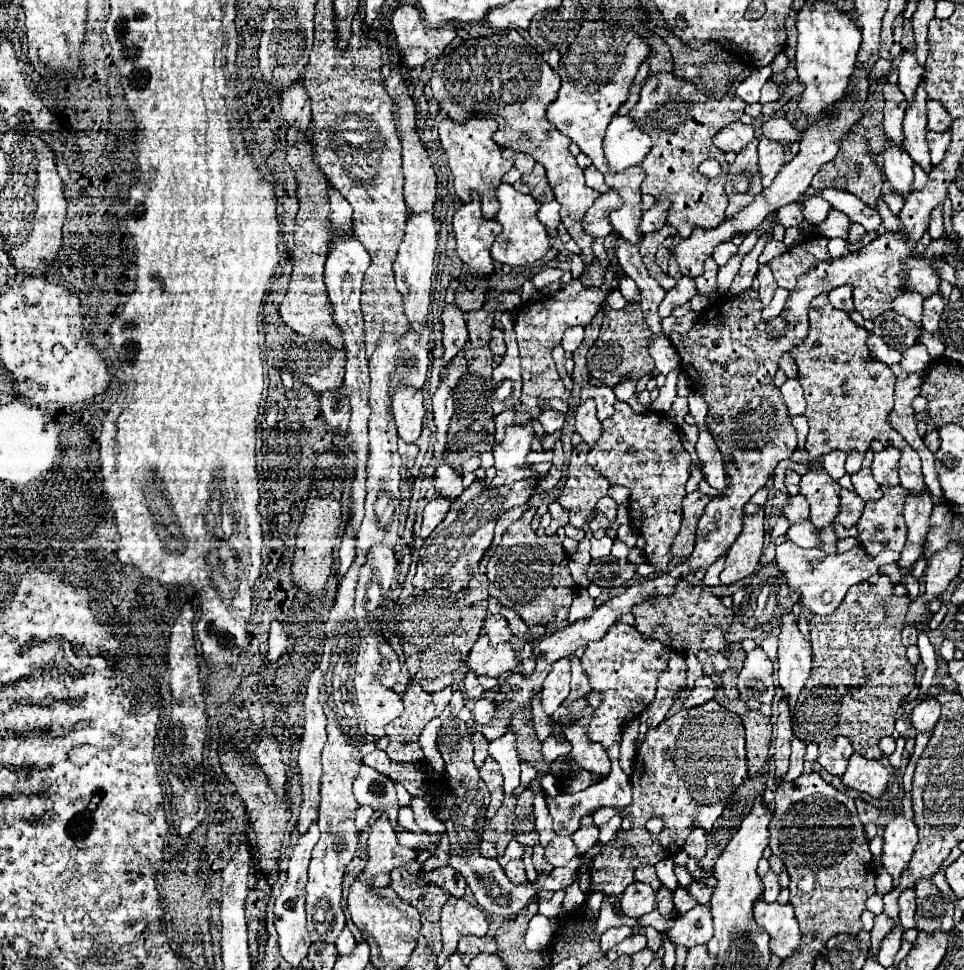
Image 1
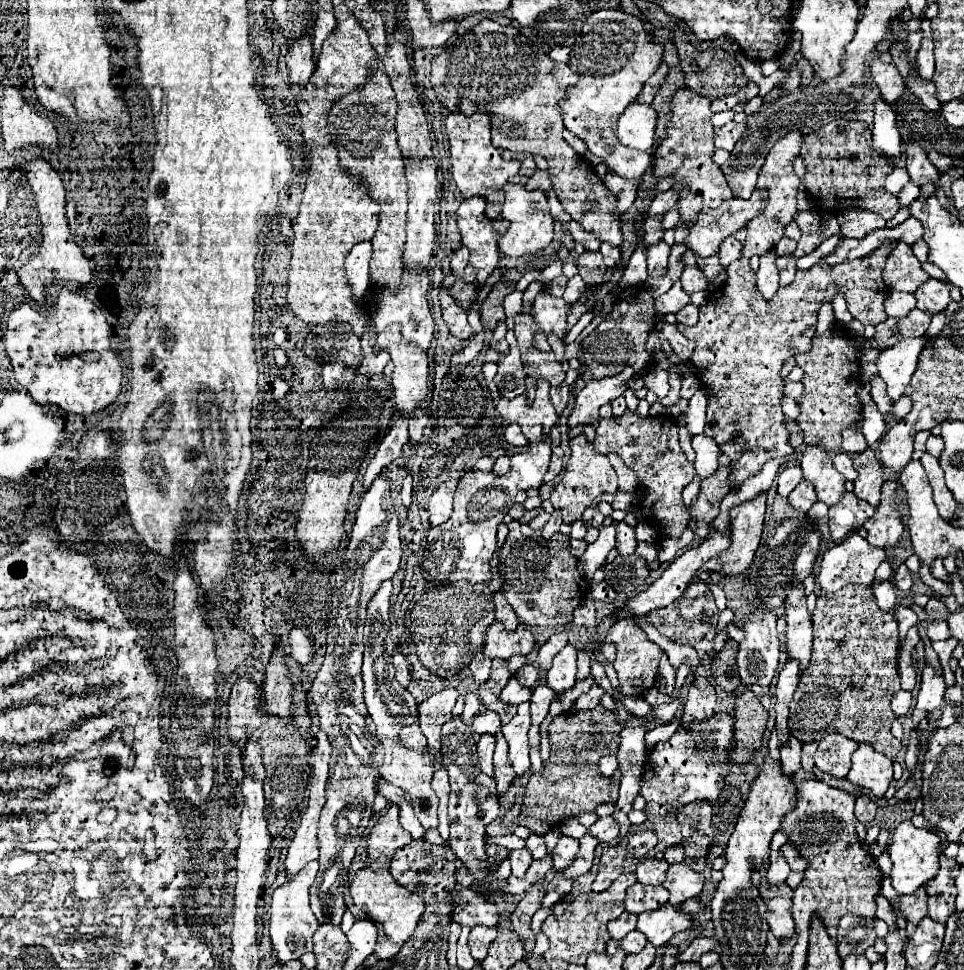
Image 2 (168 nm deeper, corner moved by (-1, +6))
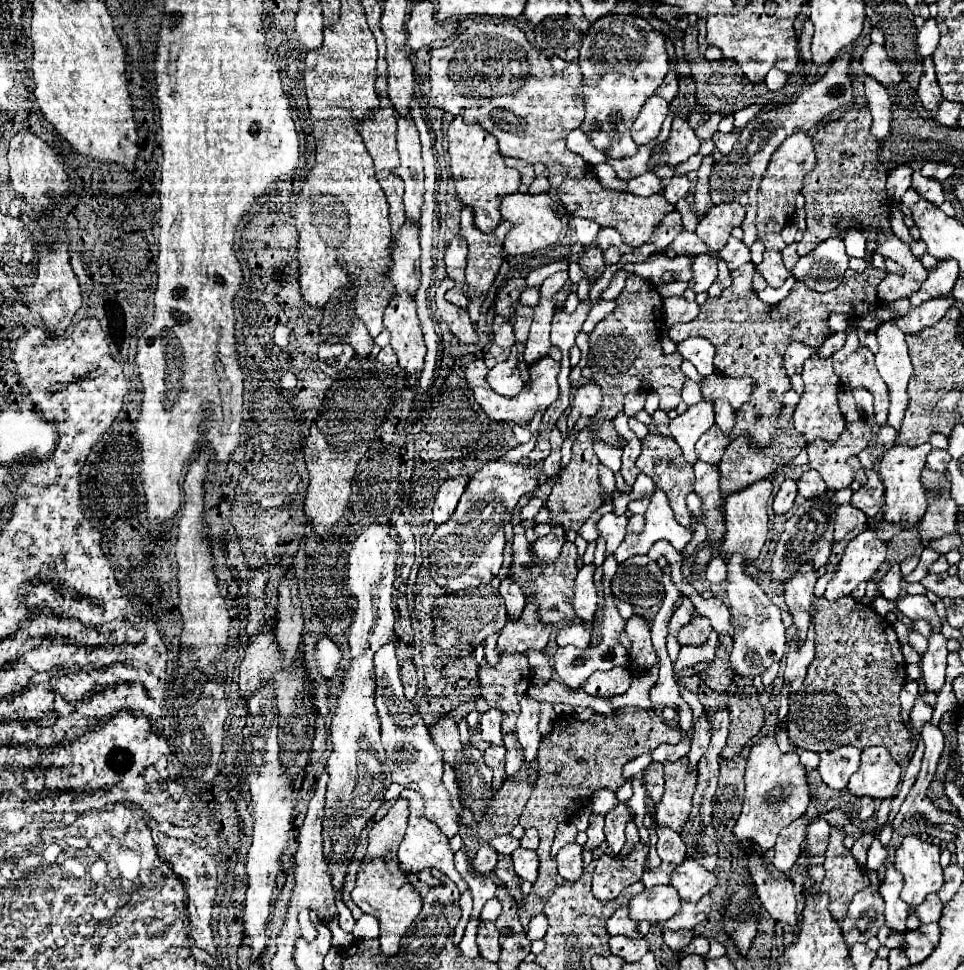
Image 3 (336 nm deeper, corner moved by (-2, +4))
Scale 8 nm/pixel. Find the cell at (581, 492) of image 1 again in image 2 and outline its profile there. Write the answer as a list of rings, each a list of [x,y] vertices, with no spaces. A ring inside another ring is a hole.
[[[578,435],[574,439],[570,439],[570,449],[572,449],[572,457],[566,465],[564,477],[556,483],[550,501],[554,505],[556,511],[562,511],[564,523],[574,523],[576,519],[582,517],[582,513],[594,503],[594,499],[600,493],[616,493],[618,491],[618,481],[616,481],[616,473],[610,467],[606,455],[598,453],[594,449],[592,443],[586,441],[584,435]]]

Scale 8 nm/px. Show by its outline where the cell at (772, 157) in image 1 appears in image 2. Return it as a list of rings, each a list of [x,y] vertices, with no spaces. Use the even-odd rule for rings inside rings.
[[[792,131],[786,137],[782,137],[780,141],[774,143],[772,151],[768,153],[760,175],[758,175],[758,183],[756,189],[766,189],[768,191],[768,207],[764,207],[764,211],[754,217],[754,221],[748,223],[748,237],[744,241],[744,249],[742,253],[750,259],[754,255],[764,255],[768,249],[774,247],[774,243],[778,243],[778,239],[784,235],[784,227],[794,219],[794,215],[798,213],[796,207],[796,193],[798,193],[798,185],[800,179],[794,173],[794,159],[800,155],[800,147],[804,143],[804,137],[800,131]]]

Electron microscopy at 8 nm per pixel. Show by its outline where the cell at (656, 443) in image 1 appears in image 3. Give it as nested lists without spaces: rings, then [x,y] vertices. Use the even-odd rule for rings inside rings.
[[[649,433],[643,441],[643,451],[641,455],[637,457],[637,467],[641,473],[649,475],[655,485],[659,489],[663,489],[669,497],[669,503],[671,503],[671,509],[675,513],[675,519],[683,525],[683,527],[689,527],[691,525],[691,513],[685,505],[685,497],[693,491],[693,483],[695,483],[695,475],[693,475],[693,467],[683,459],[681,451],[679,451],[679,445],[675,443],[675,439],[667,437],[667,435],[661,435],[661,433]]]

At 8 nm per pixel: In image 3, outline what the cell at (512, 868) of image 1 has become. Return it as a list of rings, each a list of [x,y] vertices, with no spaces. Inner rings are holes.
[[[515,849],[513,851],[513,867],[515,873],[525,879],[525,881],[535,881],[537,879],[537,871],[539,871],[539,859],[537,853],[531,849]]]

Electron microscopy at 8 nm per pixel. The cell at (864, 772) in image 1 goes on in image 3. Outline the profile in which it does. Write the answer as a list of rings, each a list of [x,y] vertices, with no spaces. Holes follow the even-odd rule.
[[[865,747],[861,753],[861,767],[851,775],[847,789],[857,797],[869,795],[873,799],[885,799],[885,797],[895,795],[899,781],[901,781],[901,767],[891,759],[887,749],[885,747]]]

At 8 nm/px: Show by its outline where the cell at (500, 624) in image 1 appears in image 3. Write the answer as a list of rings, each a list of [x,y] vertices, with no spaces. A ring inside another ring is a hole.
[[[503,579],[499,585],[499,593],[505,599],[505,607],[507,607],[507,615],[517,619],[525,607],[525,595],[519,589],[517,583],[513,583],[511,579]]]

